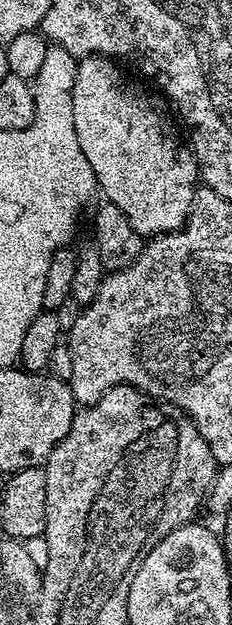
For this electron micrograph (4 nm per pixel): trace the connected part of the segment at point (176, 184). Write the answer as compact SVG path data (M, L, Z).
M104 56L80 59L75 72L75 88L71 96L71 104L75 112L75 136L79 136L79 148L83 148L83 156L87 156L87 164L91 164L91 172L95 172L100 193L102 195L105 193L103 195L104 201L115 204L115 208L119 208L119 212L123 212L123 216L127 216L127 221L131 224L131 228L135 228L135 232L139 232L143 236L169 234L171 231L180 230L184 226L185 219L189 217L193 207L193 201L199 189L197 160L193 157L192 149L183 141L182 135L181 138L177 135L177 130L173 127L168 112L165 111L166 103L156 93L153 93L154 95L148 94L147 91L140 90L135 83L128 82L121 75L121 70L117 66L120 65L114 59Z

